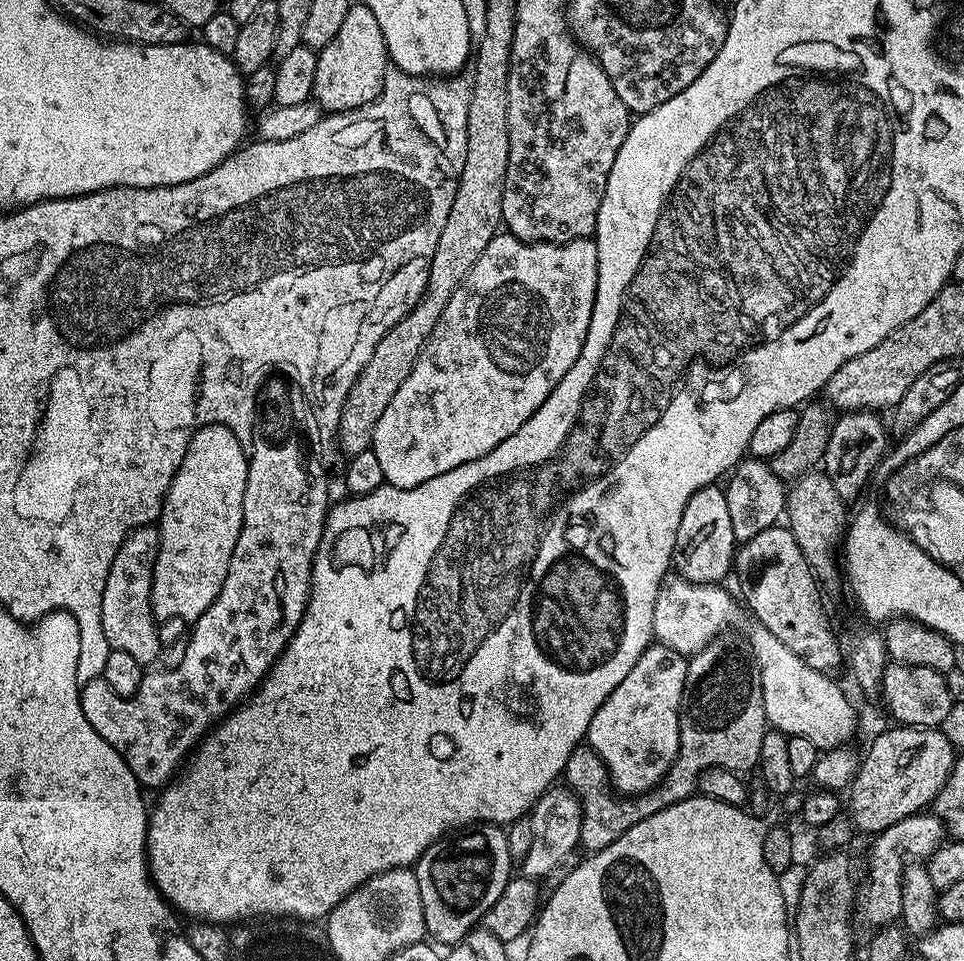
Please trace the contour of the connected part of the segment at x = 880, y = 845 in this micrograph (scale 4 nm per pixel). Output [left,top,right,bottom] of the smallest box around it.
[858,814,946,929]

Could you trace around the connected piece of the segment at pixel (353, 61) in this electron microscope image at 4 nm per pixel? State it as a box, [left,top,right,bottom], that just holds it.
[312,2,389,114]

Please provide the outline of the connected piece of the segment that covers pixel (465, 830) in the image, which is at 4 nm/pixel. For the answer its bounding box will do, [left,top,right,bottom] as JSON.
[414,824,514,945]

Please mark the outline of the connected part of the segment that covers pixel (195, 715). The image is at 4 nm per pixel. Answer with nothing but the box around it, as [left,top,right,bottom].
[80,444,330,789]

